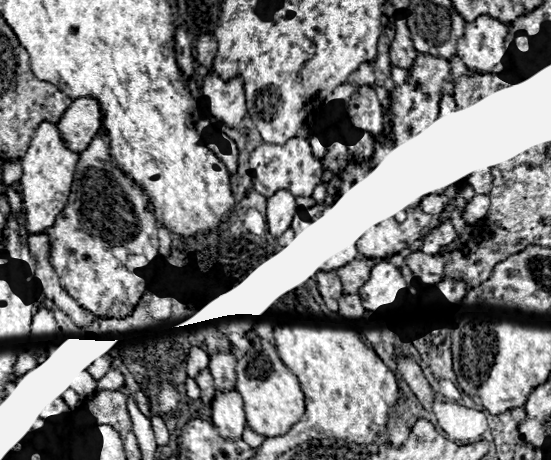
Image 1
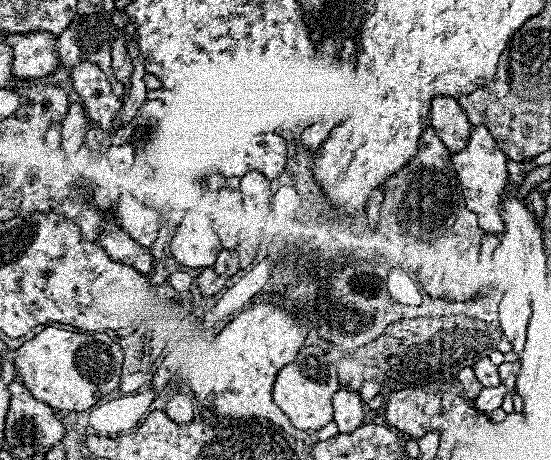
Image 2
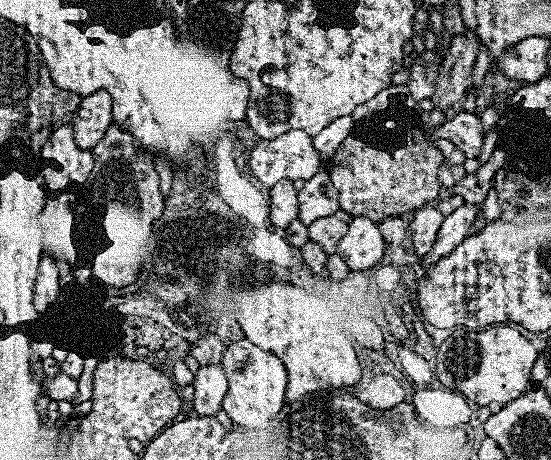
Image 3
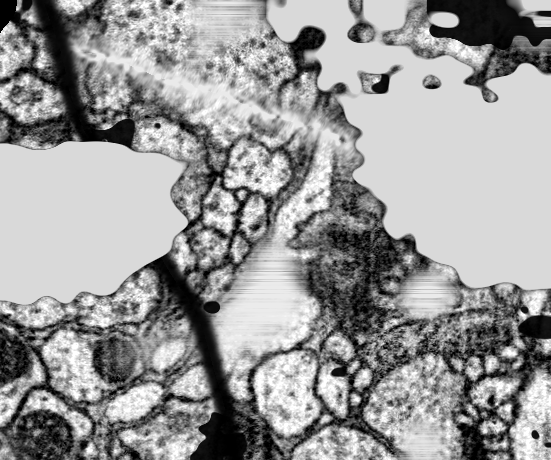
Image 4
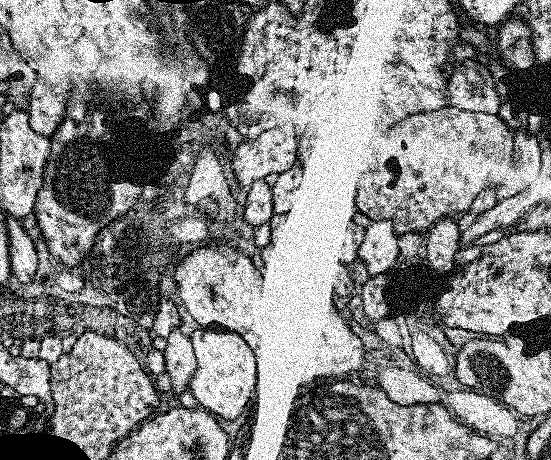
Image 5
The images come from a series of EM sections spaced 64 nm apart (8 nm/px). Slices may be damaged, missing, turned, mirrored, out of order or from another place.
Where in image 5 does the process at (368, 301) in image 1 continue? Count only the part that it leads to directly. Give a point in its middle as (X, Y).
(378, 253)

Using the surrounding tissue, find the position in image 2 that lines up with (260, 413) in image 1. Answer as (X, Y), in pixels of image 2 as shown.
(315, 410)

